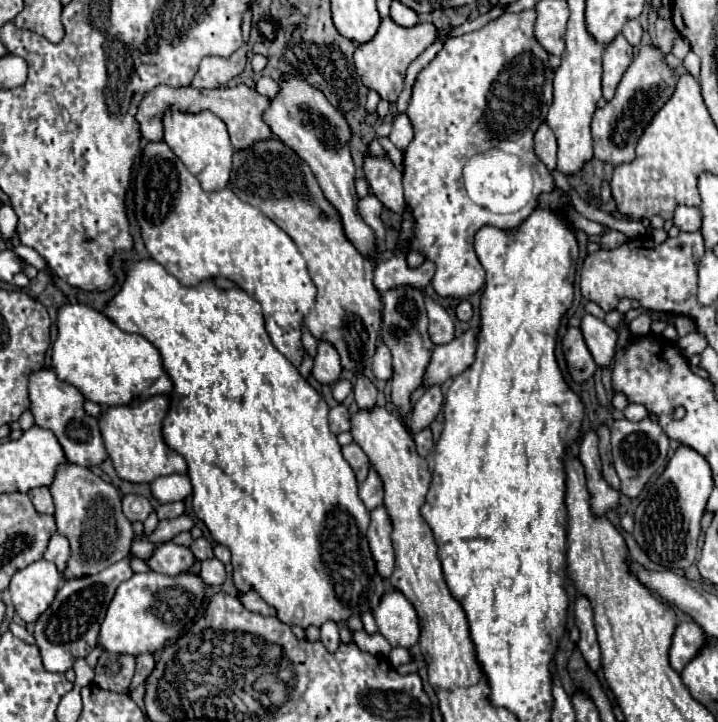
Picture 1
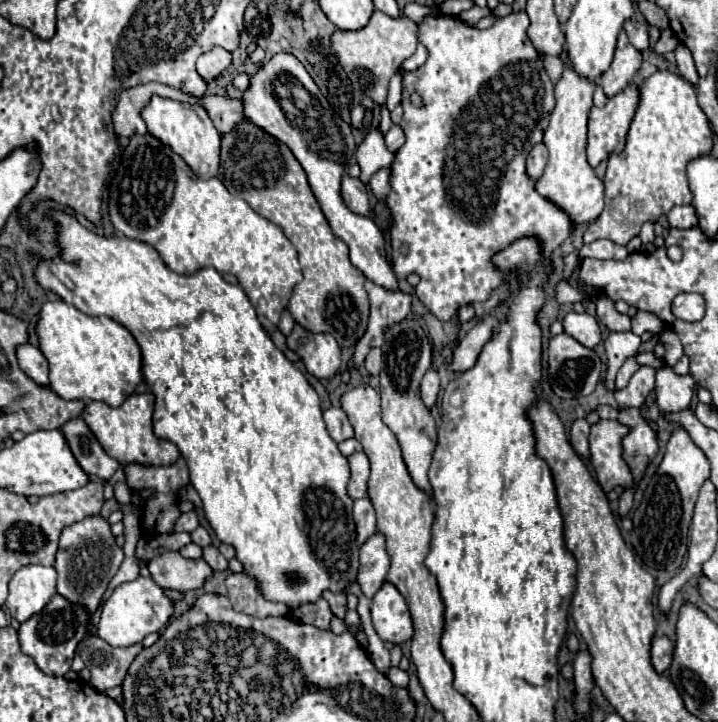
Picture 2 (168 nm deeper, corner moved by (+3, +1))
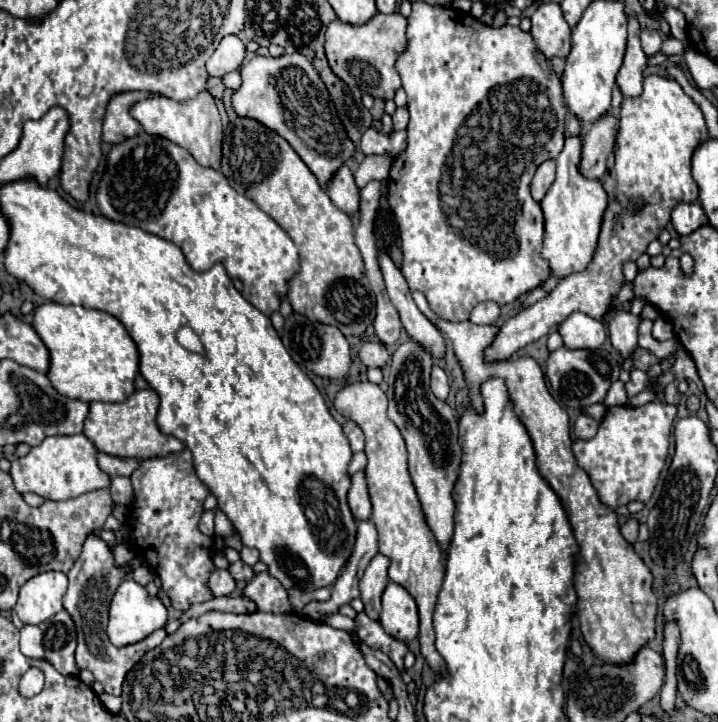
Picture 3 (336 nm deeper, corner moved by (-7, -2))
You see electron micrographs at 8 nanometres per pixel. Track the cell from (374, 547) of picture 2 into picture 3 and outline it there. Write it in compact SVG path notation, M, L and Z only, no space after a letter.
M378 553L370 565L364 571L364 577L360 579L360 599L364 601L364 611L370 619L378 619L380 615L380 601L382 601L382 593L388 585L388 557L384 557L382 553Z

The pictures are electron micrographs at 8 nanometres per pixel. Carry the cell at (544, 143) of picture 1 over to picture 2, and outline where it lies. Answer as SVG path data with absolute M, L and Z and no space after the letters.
M538 144L534 146L534 150L528 154L528 162L526 162L526 174L530 180L538 180L542 176L542 170L546 168L546 146Z

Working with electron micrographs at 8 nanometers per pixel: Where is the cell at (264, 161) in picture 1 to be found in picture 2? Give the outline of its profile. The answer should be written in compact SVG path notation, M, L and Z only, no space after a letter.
M244 120L222 136L220 160L220 176L228 192L246 200L252 210L280 226L298 252L304 278L294 286L288 302L294 320L310 332L332 334L342 348L354 346L366 332L368 322L370 304L364 290L366 276L350 262L348 244L334 236L290 148L256 124Z

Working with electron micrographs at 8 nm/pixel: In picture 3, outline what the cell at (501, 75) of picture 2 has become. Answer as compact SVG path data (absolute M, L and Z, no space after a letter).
M412 1L412 13L408 17L406 37L408 37L408 45L406 51L396 61L396 71L400 73L402 87L408 95L408 111L410 111L408 147L392 163L390 179L388 179L388 203L400 229L402 253L404 253L402 275L406 277L410 289L422 291L432 311L440 319L460 323L460 321L468 321L472 309L482 301L494 301L498 305L506 305L516 301L526 291L538 287L542 281L546 281L550 269L548 269L548 261L540 257L540 249L544 241L544 213L540 209L540 203L534 201L530 195L530 181L536 173L536 167L542 161L556 159L556 155L560 153L564 145L564 117L568 113L568 107L564 105L562 85L556 73L552 71L550 61L544 57L544 53L536 49L532 35L528 31L522 31L520 27L512 27L512 25L490 27L460 9L428 5L424 1Z

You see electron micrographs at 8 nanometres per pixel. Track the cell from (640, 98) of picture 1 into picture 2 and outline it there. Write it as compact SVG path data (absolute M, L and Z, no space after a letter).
M638 84L628 86L622 94L608 98L604 108L592 108L588 118L588 164L596 168L610 154L620 154L626 144L626 130L638 106Z

